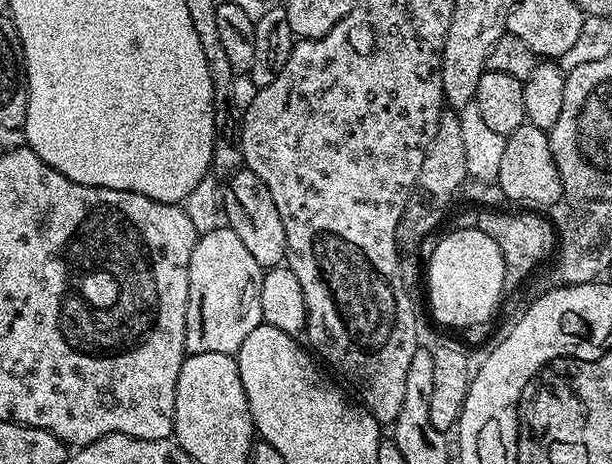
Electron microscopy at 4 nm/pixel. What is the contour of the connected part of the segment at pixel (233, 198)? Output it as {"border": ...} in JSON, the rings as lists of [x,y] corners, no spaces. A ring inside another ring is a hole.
{"border":[[[246,169],[234,171],[229,176],[231,191],[222,192],[221,210],[225,216],[226,226],[241,237],[245,249],[253,253],[253,261],[257,261],[264,269],[278,267],[286,260],[285,225],[281,225],[281,213],[277,213],[277,201],[273,201],[269,189],[265,189],[265,181],[257,177],[257,173]]]}

